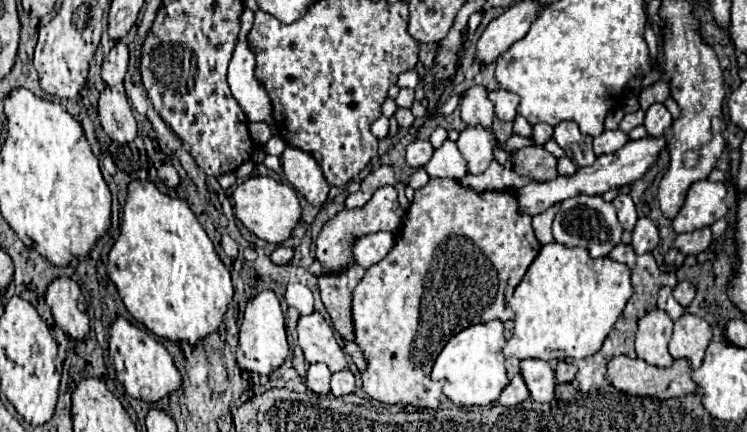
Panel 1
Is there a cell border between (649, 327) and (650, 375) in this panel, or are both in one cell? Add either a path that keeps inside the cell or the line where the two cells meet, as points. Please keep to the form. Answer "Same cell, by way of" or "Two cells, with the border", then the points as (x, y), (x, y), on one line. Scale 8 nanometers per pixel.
Two cells, with the border (637, 357), (641, 358), (642, 360), (645, 360), (648, 364), (659, 366), (660, 368), (670, 367), (674, 363), (675, 359)

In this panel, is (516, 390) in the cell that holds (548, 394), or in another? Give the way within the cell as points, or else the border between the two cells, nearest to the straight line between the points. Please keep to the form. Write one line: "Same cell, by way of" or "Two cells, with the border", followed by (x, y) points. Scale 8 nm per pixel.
Two cells, with the border (519, 373), (522, 375), (522, 378), (524, 379), (526, 386), (528, 387), (530, 397)

